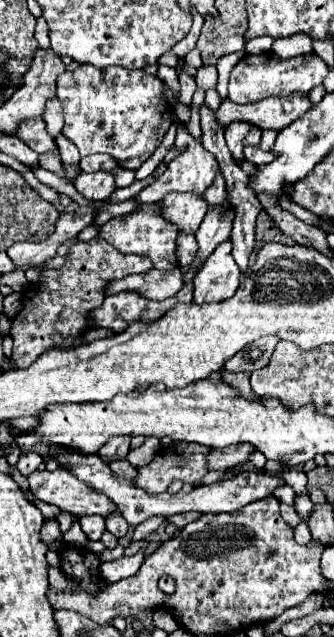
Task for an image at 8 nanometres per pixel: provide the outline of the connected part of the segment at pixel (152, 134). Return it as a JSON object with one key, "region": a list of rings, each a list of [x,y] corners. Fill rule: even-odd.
{"region":[[[79,65],[75,71],[65,71],[63,75],[59,75],[57,99],[61,101],[65,115],[63,133],[77,145],[81,157],[107,153],[117,161],[127,161],[143,153],[153,153],[171,125],[171,113],[161,95],[161,79],[155,75],[147,75],[139,69],[119,69],[115,65],[99,69],[95,65]]]}

